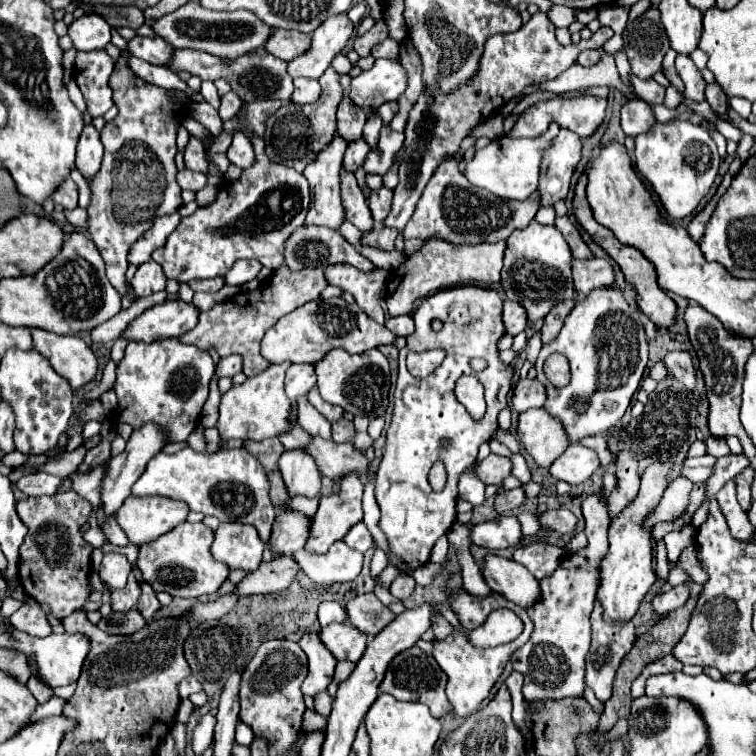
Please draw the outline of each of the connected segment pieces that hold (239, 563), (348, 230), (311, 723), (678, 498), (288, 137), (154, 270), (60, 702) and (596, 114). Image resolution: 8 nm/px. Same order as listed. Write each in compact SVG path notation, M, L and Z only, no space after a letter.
M223 523L215 531L215 541L211 545L211 553L217 561L245 573L257 571L263 549L265 541L261 541L257 529L243 523Z
M345 220L341 225L339 232L351 243L352 245L360 248L362 247L361 237L362 233L353 224Z
M307 709L303 715L303 737L307 737L309 733L315 733L315 731L323 731L323 729L325 729L325 717Z
M677 477L673 483L669 483L669 487L667 487L665 495L661 497L661 501L657 503L657 507L651 513L647 513L647 517L643 519L643 523L641 523L643 529L649 531L659 521L673 521L682 515L691 487L693 487L693 483L683 477Z
M333 67L321 75L321 87L323 91L317 101L309 105L293 105L293 101L285 101L281 109L267 121L265 153L269 153L273 161L281 161L281 165L289 165L299 173L303 173L305 165L309 165L309 161L313 161L313 157L317 157L317 153L329 145L329 139L337 135L335 113L345 93L339 83L339 73Z
M147 261L137 269L135 277L131 279L131 287L137 297L147 297L151 293L163 291L165 281L167 281L167 277L165 277L161 265L157 265L155 261Z
M53 695L47 703L43 703L43 705L37 707L35 715L33 715L29 721L39 721L39 719L49 717L49 715L59 715L59 713L63 711L63 705L65 705L65 703L67 703L67 699L61 699L61 697L57 697L57 695Z
M577 97L577 99L549 99L549 101L539 101L535 105L531 105L529 109L523 111L523 115L517 119L515 127L511 129L509 137L513 139L521 139L521 137L541 137L541 133L545 133L547 125L551 121L559 123L559 127L565 127L569 131L575 131L579 137L589 137L603 121L605 117L605 107L607 107L607 99L599 99L599 97Z

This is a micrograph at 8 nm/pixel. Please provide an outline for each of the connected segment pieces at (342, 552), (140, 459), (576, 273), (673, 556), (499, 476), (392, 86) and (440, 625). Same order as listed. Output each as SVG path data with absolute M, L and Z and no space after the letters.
M337 541L325 555L307 553L303 549L293 553L293 557L305 575L319 585L353 581L361 573L363 565L363 555L347 547L343 541Z
M143 425L141 429L135 429L131 439L127 441L127 447L121 455L117 457L109 457L105 461L105 475L101 479L101 509L105 509L105 513L109 515L115 515L115 511L123 505L123 501L129 497L131 493L131 487L133 483L141 477L141 473L145 471L145 465L147 461L157 455L163 445L165 445L165 439L161 437L161 429L157 425Z
M605 259L573 261L573 279L575 279L575 291L579 295L585 295L585 297L593 289L599 289L599 287L615 287L613 267Z
M691 523L683 525L679 531L671 531L665 535L665 545L667 545L667 557L675 563L681 555L681 551L689 545L695 543L695 527Z
M489 455L483 461L475 463L475 475L485 483L485 485L501 485L501 481L511 473L511 461L499 455Z
M377 59L373 69L359 73L351 81L349 101L359 109L379 107L385 101L395 101L407 87L407 73L399 61Z
M437 617L435 627L433 627L433 633L435 633L435 637L437 637L437 639L445 639L445 637L449 637L449 635L453 633L453 625L451 625L447 619Z

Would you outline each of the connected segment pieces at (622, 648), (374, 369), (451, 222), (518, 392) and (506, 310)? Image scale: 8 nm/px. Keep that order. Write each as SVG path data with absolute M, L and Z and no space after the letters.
M595 603L595 609L591 613L591 623L593 623L593 633L591 633L591 649L586 656L586 673L585 685L589 689L593 689L595 697L605 703L611 697L611 683L615 677L615 671L619 667L619 661L625 653L629 653L633 641L635 641L635 629L633 623L625 623L625 625L609 625L603 621L601 617L601 605Z
M333 349L321 361L313 365L319 379L317 381L319 393L327 403L339 405L347 413L353 413L353 415L361 415L361 417L367 415L369 419L385 415L391 373L389 373L389 363L379 349L371 349L361 355L351 355L343 349Z
M457 159L443 161L441 167L429 179L423 197L403 229L405 239L419 237L427 241L429 237L449 241L453 245L479 245L479 243L495 243L507 239L517 227L527 227L539 209L539 195L527 201L505 201L493 193L485 193L485 189L477 189L465 181L465 177L457 169Z
M521 379L513 391L511 403L517 413L523 413L533 407L543 407L545 399L545 387L537 379Z
M507 299L503 303L503 325L505 325L505 333L511 335L511 337L515 337L517 333L521 333L527 327L525 309L521 309L519 303Z

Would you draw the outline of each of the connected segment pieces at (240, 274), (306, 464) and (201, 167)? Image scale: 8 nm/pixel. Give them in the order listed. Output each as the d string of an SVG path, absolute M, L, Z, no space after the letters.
M237 261L233 269L229 269L229 273L223 275L223 279L229 285L245 285L247 281L255 279L259 269L261 269L259 261Z
M289 449L279 459L279 469L289 495L315 497L321 487L321 475L317 473L315 461L305 453L305 449Z
M189 139L189 145L185 149L185 167L199 171L199 173L209 173L209 161L207 155L203 153L203 145L197 139Z

